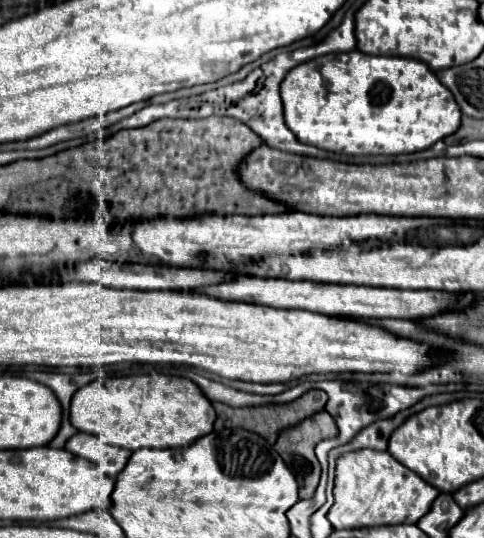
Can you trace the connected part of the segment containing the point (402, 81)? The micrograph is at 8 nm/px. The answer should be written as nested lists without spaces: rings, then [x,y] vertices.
[[[358,49],[322,55],[296,65],[280,83],[280,95],[286,125],[302,143],[346,155],[398,155],[422,151],[452,135],[462,119],[452,93],[438,81],[426,63],[410,57],[374,57]]]

